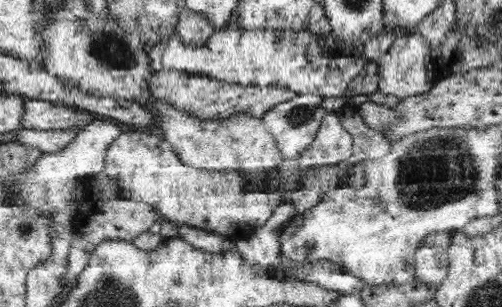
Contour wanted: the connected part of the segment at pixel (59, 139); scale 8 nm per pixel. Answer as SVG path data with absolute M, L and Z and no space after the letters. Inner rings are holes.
M71 126L67 129L35 131L33 129L21 128L18 141L28 147L37 147L42 154L62 151L70 141L79 134L79 128Z

